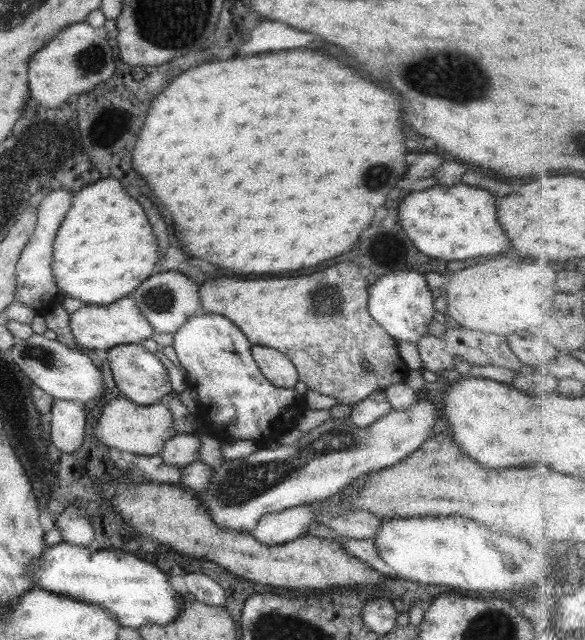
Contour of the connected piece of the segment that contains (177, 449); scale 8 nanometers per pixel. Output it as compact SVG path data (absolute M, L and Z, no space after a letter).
M179 433L163 444L160 456L166 464L183 468L200 460L199 446L201 446L201 440L198 435Z

